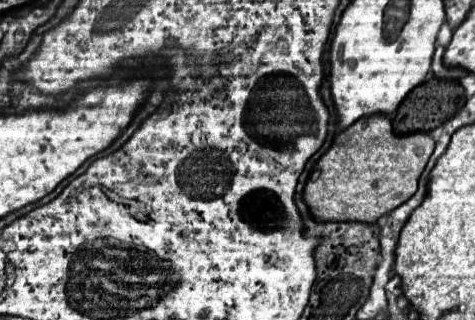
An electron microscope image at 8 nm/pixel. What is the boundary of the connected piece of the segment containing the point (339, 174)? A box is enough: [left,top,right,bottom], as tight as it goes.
[303,116,433,224]

